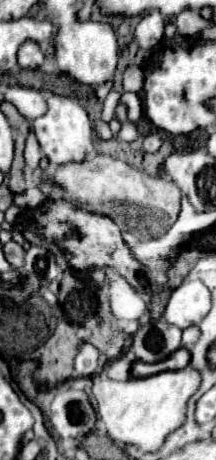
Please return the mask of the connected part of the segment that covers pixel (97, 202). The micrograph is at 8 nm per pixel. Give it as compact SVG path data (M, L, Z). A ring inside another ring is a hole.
M92 155L82 163L62 165L50 175L50 181L58 181L72 195L76 205L112 217L122 231L140 233L142 237L162 237L178 219L180 213L180 187L161 175L148 175L130 167L124 161L110 155Z

